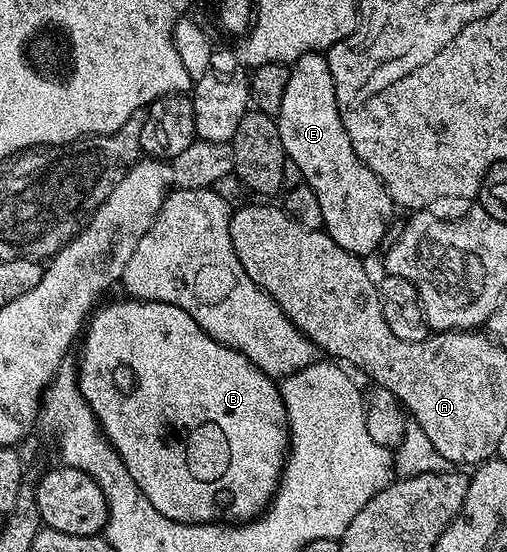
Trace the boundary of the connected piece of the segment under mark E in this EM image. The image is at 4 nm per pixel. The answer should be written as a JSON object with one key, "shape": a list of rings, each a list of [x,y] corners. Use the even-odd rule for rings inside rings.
{"shape":[[[312,51],[293,62],[287,93],[283,93],[283,105],[279,105],[275,118],[288,162],[299,165],[304,186],[319,197],[325,234],[358,257],[378,250],[387,225],[395,218],[395,204],[379,177],[357,156],[347,129],[343,129],[329,60],[324,54]]]}

